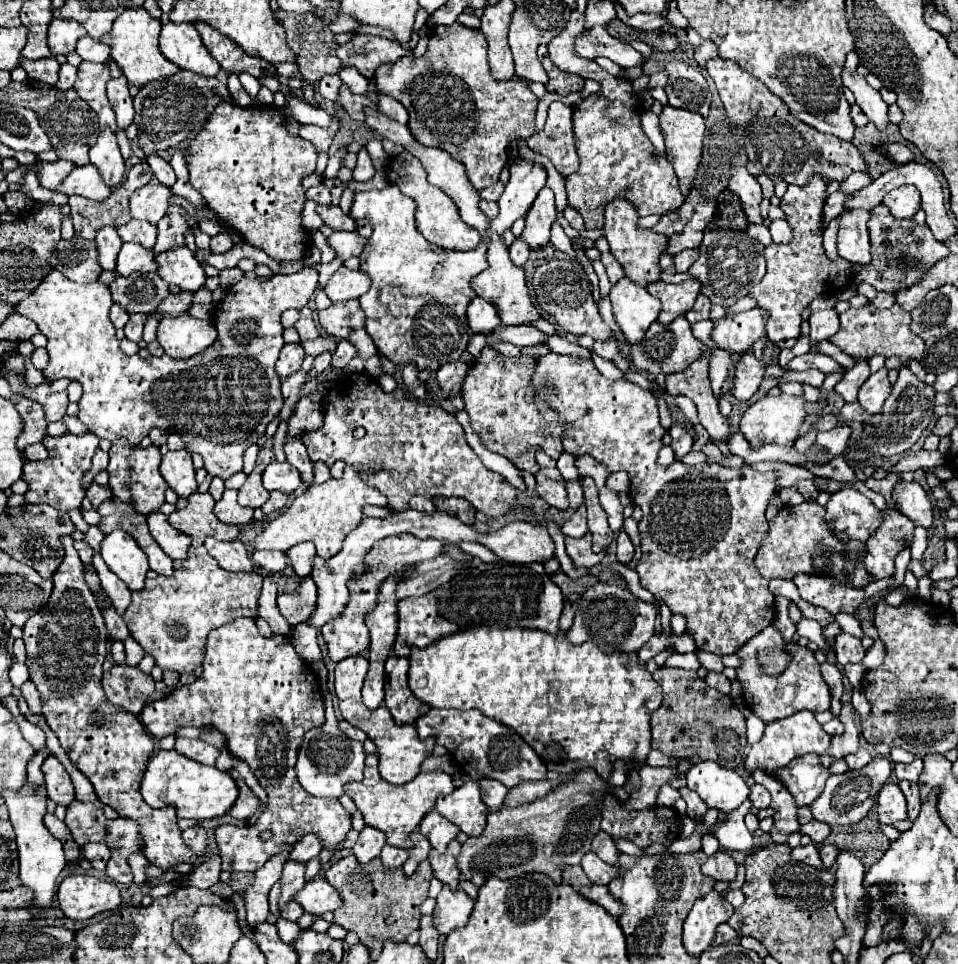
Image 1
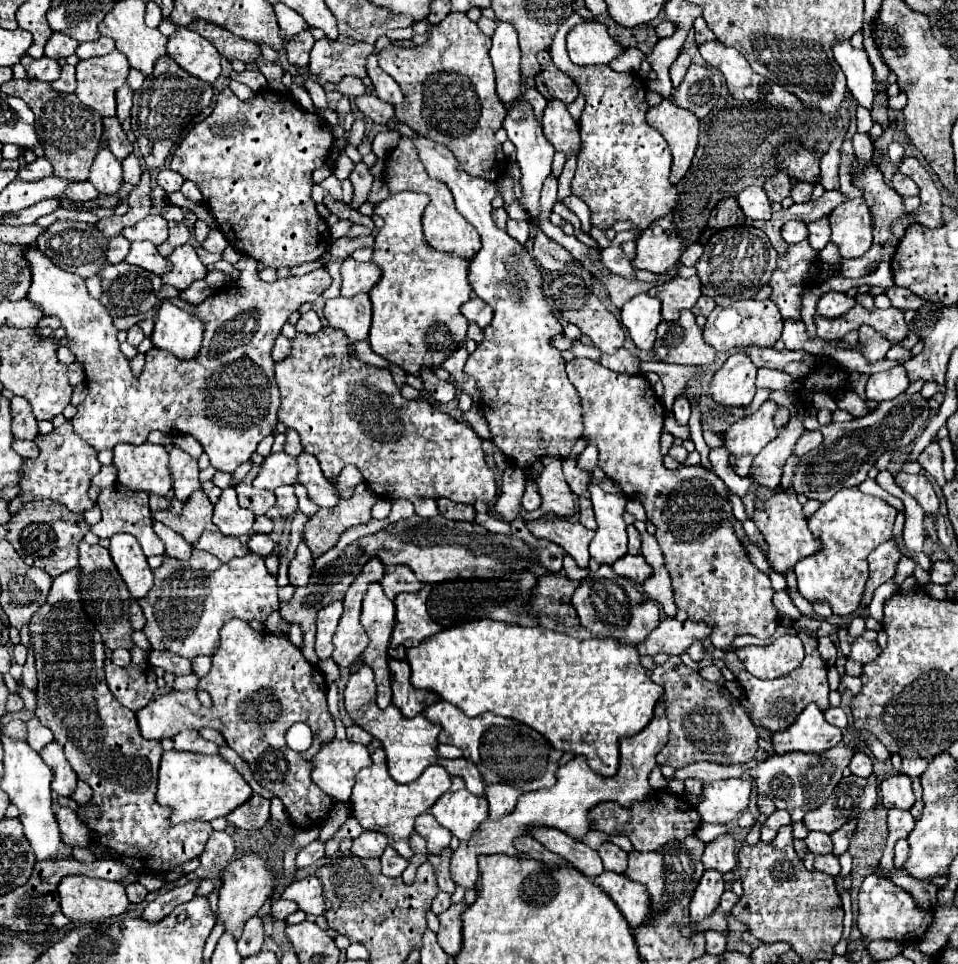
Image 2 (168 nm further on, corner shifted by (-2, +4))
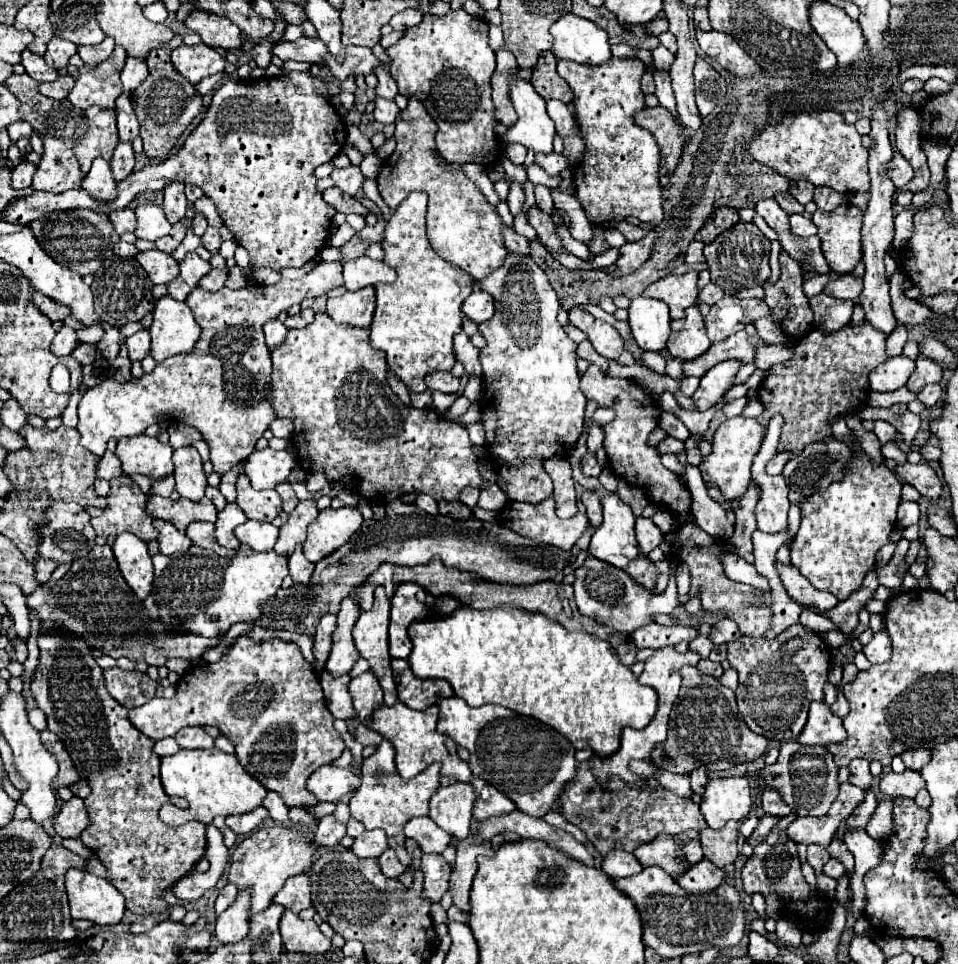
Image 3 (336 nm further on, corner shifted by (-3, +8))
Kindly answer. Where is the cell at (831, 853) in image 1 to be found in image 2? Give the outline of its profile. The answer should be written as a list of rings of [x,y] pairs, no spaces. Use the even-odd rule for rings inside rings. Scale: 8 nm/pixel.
[[[855,820],[853,822],[847,822],[845,826],[841,826],[841,830],[835,830],[831,840],[833,840],[833,856],[841,856],[843,852],[847,852],[847,846],[849,846],[849,840],[853,836],[853,830],[855,830]]]

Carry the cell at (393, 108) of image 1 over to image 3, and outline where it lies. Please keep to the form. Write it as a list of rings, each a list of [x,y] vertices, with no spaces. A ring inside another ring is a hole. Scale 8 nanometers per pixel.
[[[384,66],[376,68],[376,76],[378,76],[376,96],[380,96],[380,98],[388,98],[388,100],[394,100],[394,96],[398,94],[398,86],[396,86],[394,78],[384,70]]]

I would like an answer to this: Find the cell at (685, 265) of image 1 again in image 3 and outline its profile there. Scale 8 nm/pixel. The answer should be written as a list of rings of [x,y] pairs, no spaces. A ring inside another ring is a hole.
[[[694,240],[690,246],[688,246],[688,252],[686,252],[686,262],[688,264],[694,264],[694,262],[706,262],[706,258],[704,258],[704,254],[702,254],[702,248],[704,248],[704,244],[702,242],[698,242],[698,240]]]

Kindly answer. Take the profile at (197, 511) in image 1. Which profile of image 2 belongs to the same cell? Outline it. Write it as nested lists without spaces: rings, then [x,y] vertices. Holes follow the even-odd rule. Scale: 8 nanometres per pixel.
[[[197,490],[191,494],[191,498],[185,502],[185,508],[179,516],[171,514],[169,510],[159,510],[153,514],[155,520],[163,522],[177,534],[185,538],[185,542],[195,544],[203,530],[217,530],[217,526],[211,522],[211,504],[203,490]]]

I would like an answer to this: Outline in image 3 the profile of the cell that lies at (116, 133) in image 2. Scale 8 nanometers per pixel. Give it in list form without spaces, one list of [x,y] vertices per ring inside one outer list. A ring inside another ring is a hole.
[[[120,142],[116,146],[110,166],[112,166],[112,174],[114,174],[116,182],[120,182],[122,178],[126,178],[132,172],[132,168],[134,168],[134,150],[132,150],[130,142]]]

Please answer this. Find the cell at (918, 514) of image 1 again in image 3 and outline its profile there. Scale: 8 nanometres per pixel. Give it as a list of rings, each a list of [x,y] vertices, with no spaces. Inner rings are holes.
[[[918,462],[918,464],[898,464],[896,474],[902,482],[914,486],[922,496],[926,496],[930,502],[938,500],[942,494],[942,482],[936,474],[936,470],[928,462]]]

